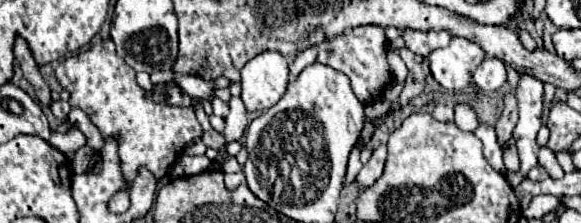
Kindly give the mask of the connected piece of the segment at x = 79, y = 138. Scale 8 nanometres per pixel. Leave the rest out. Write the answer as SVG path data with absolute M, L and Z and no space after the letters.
M73 129L67 135L61 135L61 133L51 135L49 145L59 149L61 153L69 153L69 151L77 151L79 147L83 147L85 145L85 137L83 137L83 133L79 129Z

